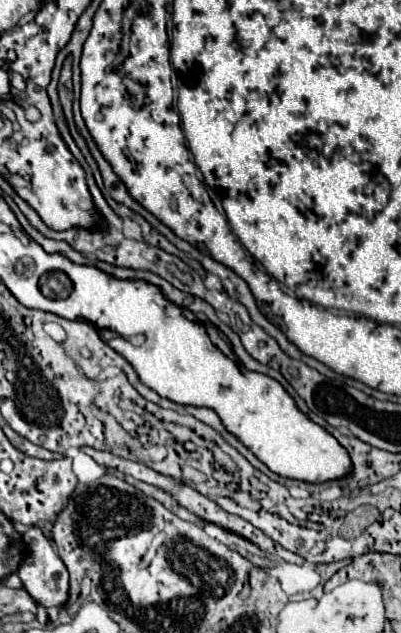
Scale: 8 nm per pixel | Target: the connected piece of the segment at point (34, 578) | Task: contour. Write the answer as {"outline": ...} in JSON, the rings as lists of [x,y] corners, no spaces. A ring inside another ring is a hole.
{"outline":[[[31,527],[23,535],[23,541],[29,547],[29,557],[19,565],[19,571],[17,571],[23,581],[23,589],[33,597],[33,601],[39,607],[45,607],[45,609],[65,607],[69,601],[69,573],[63,561],[59,559],[59,555],[55,553],[51,539],[47,539],[39,527]]]}

